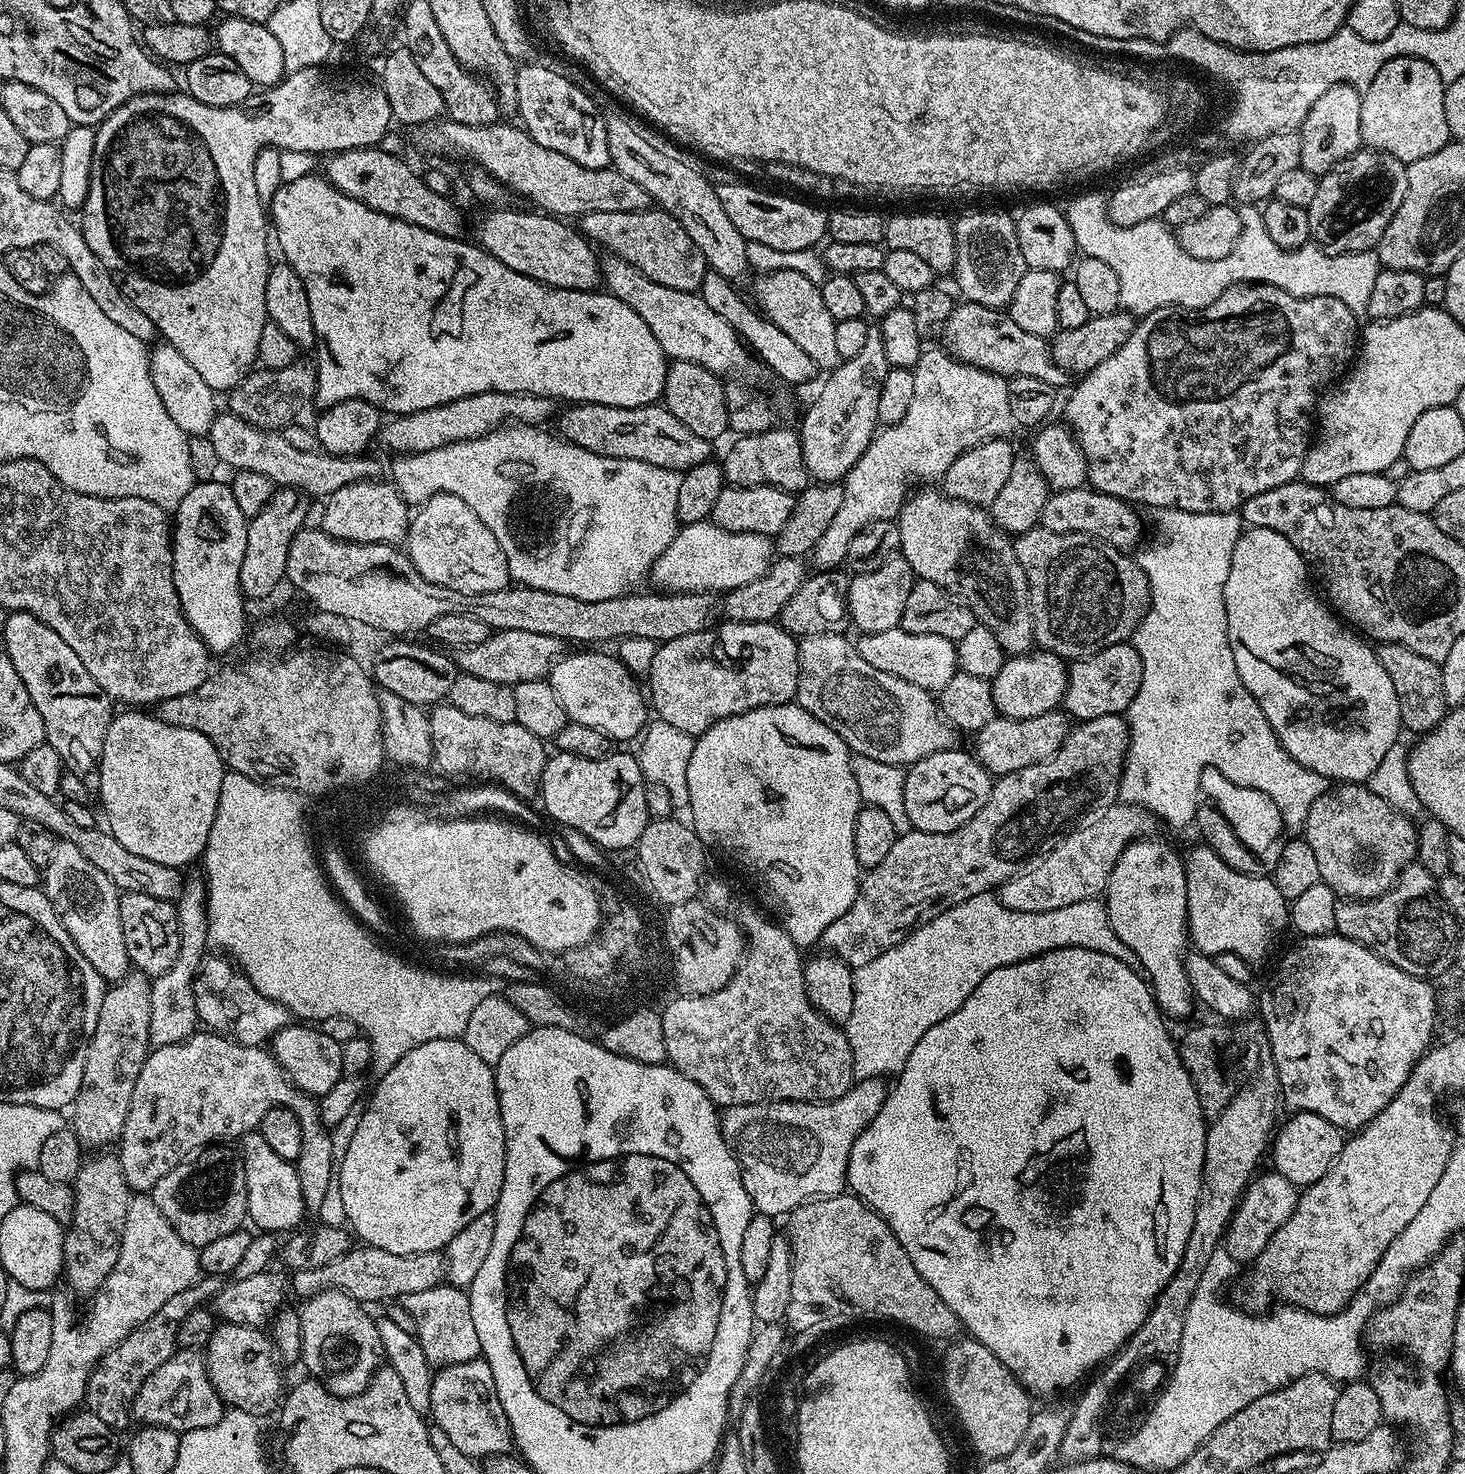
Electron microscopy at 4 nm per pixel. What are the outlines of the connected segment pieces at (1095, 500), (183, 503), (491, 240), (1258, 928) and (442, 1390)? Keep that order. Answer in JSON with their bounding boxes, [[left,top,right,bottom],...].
[[1039,486,1140,550],[172,478,248,653],[478,206,602,292],[1186,843,1290,962],[430,1358,513,1458]]

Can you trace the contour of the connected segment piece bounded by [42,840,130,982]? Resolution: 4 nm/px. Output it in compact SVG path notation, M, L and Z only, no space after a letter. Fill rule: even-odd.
M57 840L50 866L42 870L42 891L53 910L58 914L66 934L78 946L82 958L98 970L105 982L115 982L130 971L126 941L122 938L122 918L118 918L118 906L122 895L119 888L94 862L89 862L73 843Z

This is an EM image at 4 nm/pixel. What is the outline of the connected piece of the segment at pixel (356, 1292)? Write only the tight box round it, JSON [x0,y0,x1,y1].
[292,1247,445,1306]

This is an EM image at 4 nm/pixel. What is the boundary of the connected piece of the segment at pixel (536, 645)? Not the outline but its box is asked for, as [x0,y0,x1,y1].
[455,630,565,686]

